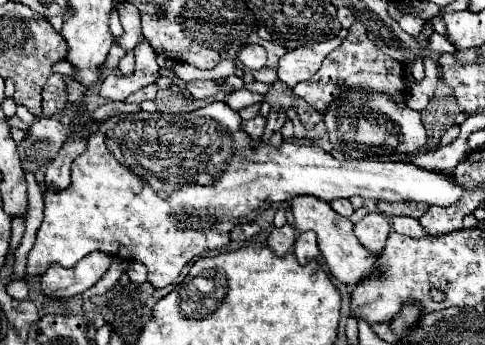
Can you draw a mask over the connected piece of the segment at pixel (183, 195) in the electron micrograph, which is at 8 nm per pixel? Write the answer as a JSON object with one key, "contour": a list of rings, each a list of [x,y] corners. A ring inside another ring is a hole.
{"contour":[[[208,103],[204,109],[196,109],[192,113],[146,113],[146,111],[138,111],[138,113],[130,113],[130,115],[116,115],[110,117],[108,121],[104,121],[98,131],[94,135],[90,135],[88,139],[88,149],[72,163],[72,185],[64,191],[48,191],[44,193],[44,221],[38,229],[38,237],[36,243],[28,255],[28,267],[26,273],[28,275],[42,275],[46,273],[46,269],[54,263],[70,269],[74,267],[80,259],[84,259],[86,255],[90,255],[92,251],[100,251],[106,253],[110,257],[116,259],[124,259],[124,261],[140,261],[146,265],[148,269],[148,283],[154,289],[162,289],[170,283],[176,281],[176,277],[182,273],[184,265],[190,263],[192,259],[200,257],[204,251],[212,251],[212,249],[220,249],[226,247],[230,243],[230,231],[236,225],[242,225],[246,221],[254,221],[258,217],[258,209],[268,207],[268,203],[284,203],[284,201],[292,201],[298,195],[314,195],[322,201],[334,201],[334,199],[342,199],[342,197],[354,197],[360,195],[364,199],[382,199],[382,201],[420,201],[420,203],[430,203],[430,205],[450,205],[454,201],[458,201],[460,195],[466,193],[466,187],[458,185],[454,181],[452,175],[446,173],[432,173],[432,171],[424,171],[412,163],[382,163],[382,161],[366,161],[366,159],[346,159],[346,161],[338,161],[334,159],[330,153],[322,151],[320,147],[312,145],[296,145],[296,143],[282,143],[280,147],[268,145],[268,143],[260,143],[256,149],[250,147],[250,137],[246,137],[246,133],[242,133],[240,129],[240,117],[236,111],[232,111],[226,103]]]}

